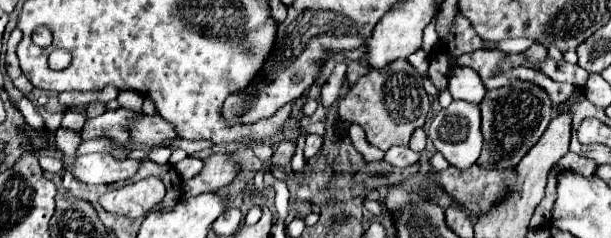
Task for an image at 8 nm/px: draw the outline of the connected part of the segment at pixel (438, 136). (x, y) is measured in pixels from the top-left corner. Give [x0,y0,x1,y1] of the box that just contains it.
[428,100,482,170]

